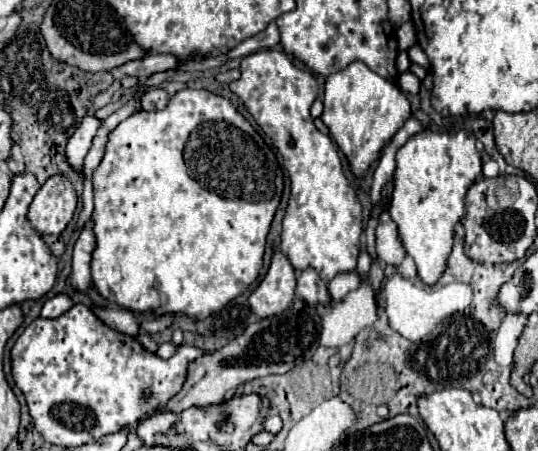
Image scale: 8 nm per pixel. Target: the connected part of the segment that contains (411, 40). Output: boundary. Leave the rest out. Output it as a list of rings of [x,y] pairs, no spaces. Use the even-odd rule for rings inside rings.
[[[405,22],[397,28],[397,42],[399,42],[399,50],[407,50],[409,46],[415,44],[415,30],[411,22]]]

